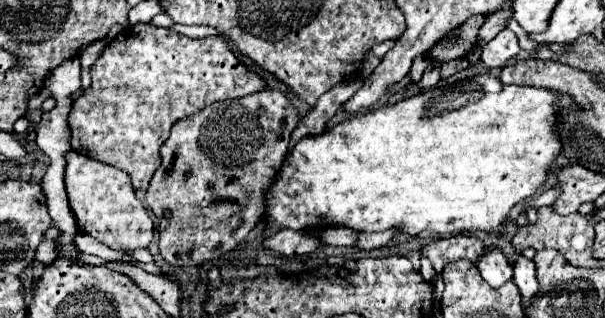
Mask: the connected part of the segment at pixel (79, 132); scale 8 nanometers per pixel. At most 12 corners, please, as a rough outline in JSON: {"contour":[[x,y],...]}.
{"contour":[[122,29],[72,149],[144,191],[174,123],[266,81],[224,37]]}

